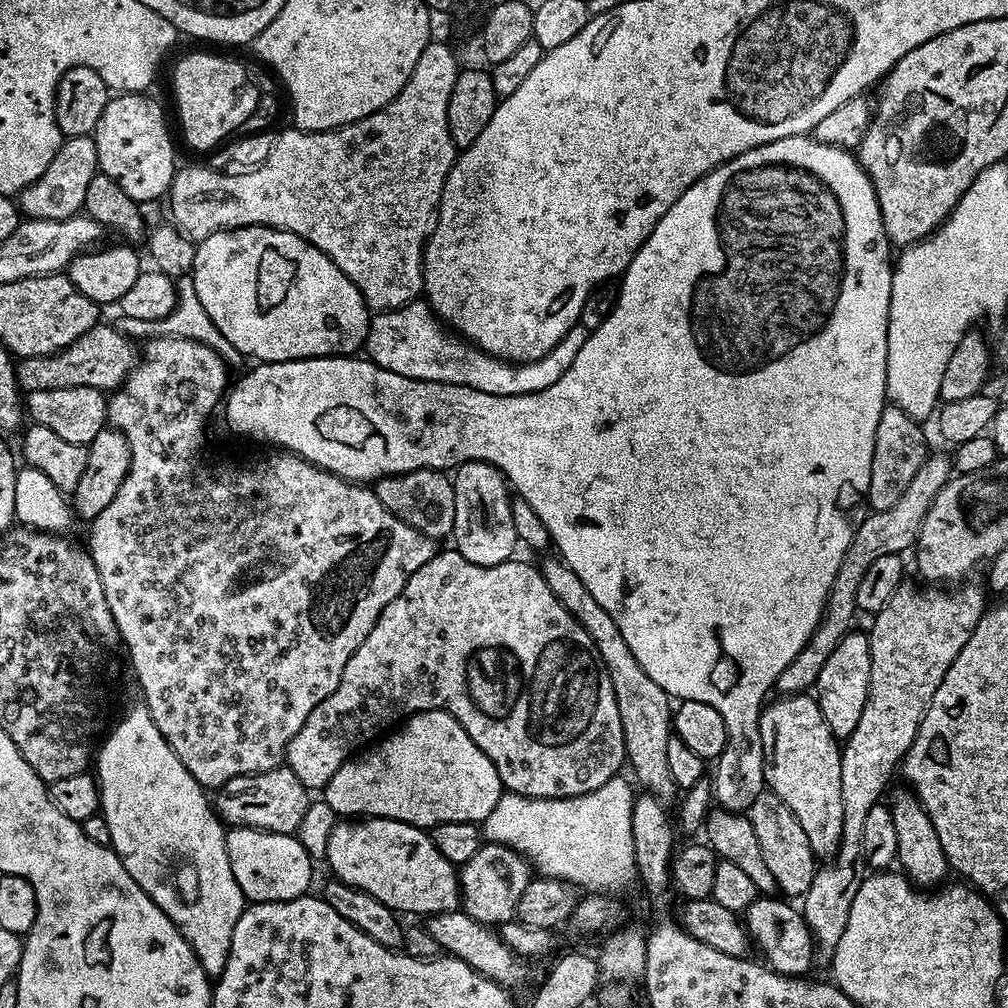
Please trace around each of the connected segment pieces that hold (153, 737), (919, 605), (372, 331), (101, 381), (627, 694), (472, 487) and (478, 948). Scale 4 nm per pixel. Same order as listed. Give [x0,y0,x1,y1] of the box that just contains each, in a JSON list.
[[94,727,246,978],[802,582,986,961],[364,298,590,396],[15,322,138,394],[539,558,678,802],[451,460,518,566],[426,910,528,990]]

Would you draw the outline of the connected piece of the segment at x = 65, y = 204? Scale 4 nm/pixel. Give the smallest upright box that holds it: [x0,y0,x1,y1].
[18,136,98,220]

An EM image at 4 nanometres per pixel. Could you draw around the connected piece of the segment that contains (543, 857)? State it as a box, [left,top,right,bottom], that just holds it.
[482,774,637,894]

